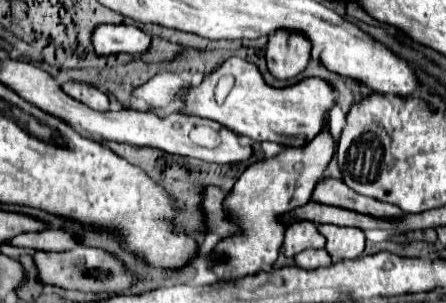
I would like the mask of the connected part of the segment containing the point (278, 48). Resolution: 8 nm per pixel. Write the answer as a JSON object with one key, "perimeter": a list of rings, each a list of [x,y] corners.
{"perimeter":[[[279,31],[269,35],[269,43],[265,49],[267,69],[269,73],[279,79],[291,79],[305,71],[311,57],[311,45],[301,37],[301,33],[287,33]]]}

